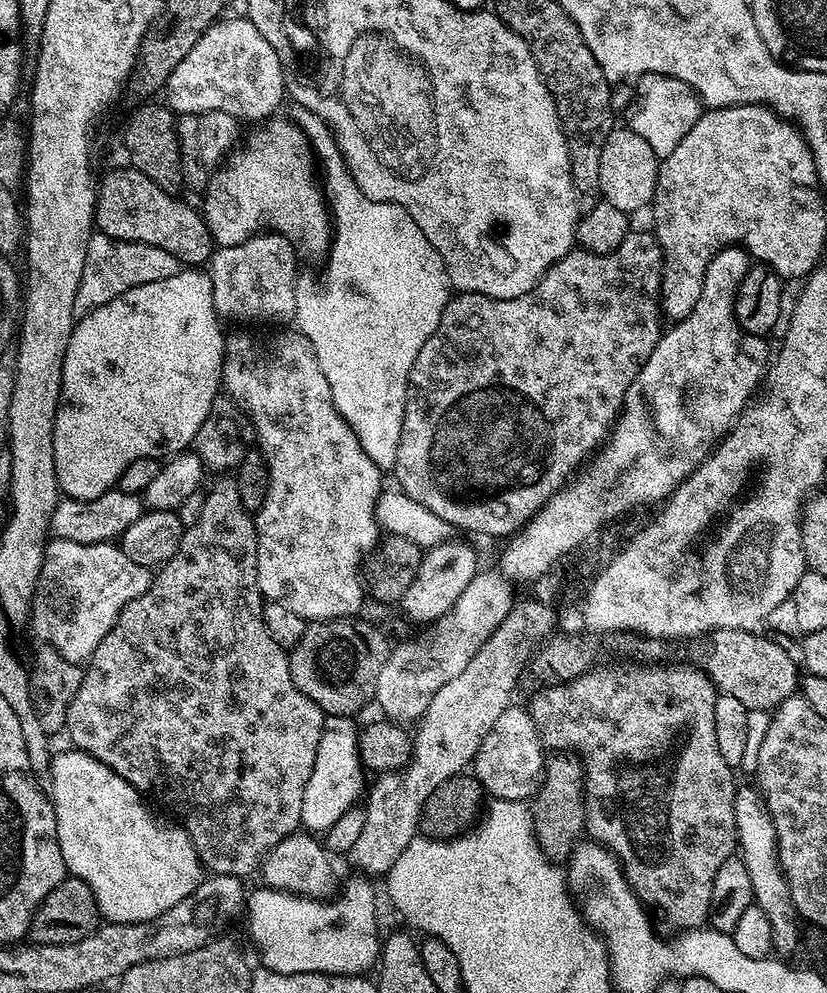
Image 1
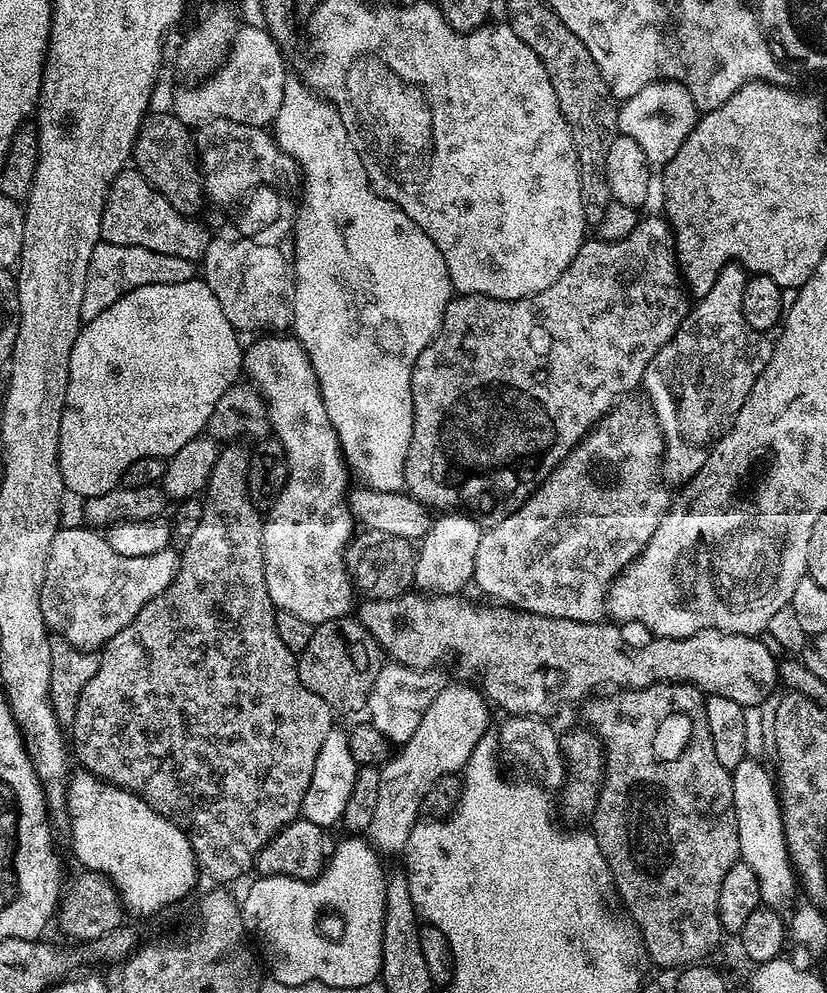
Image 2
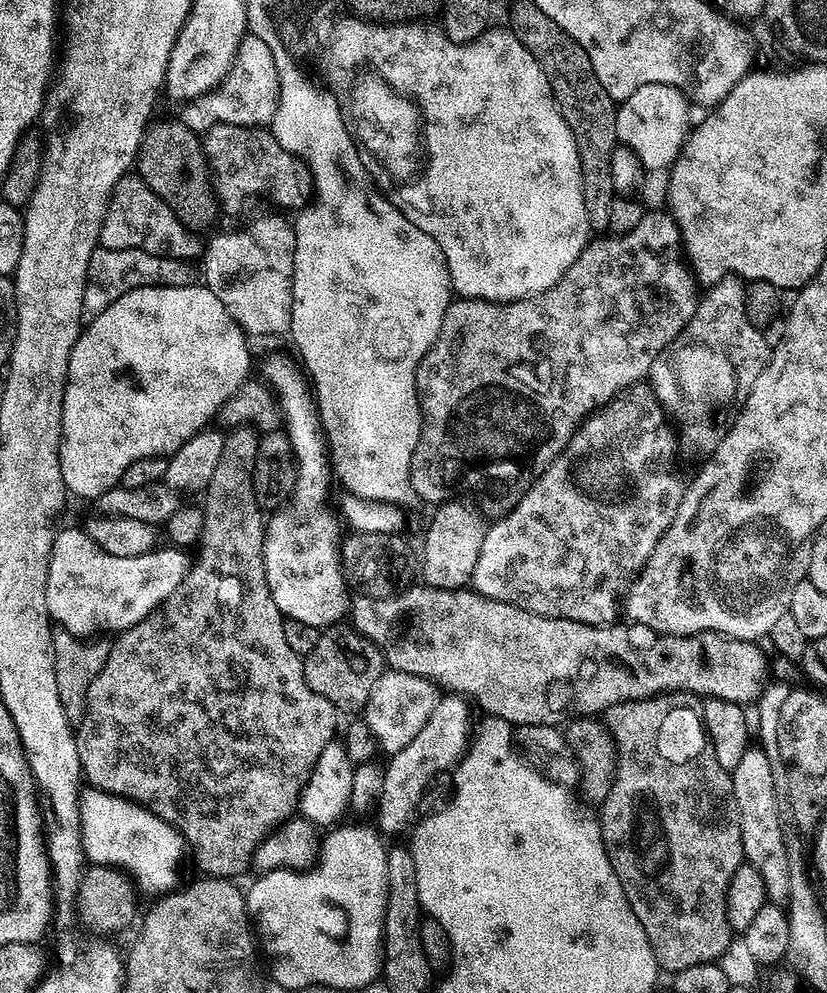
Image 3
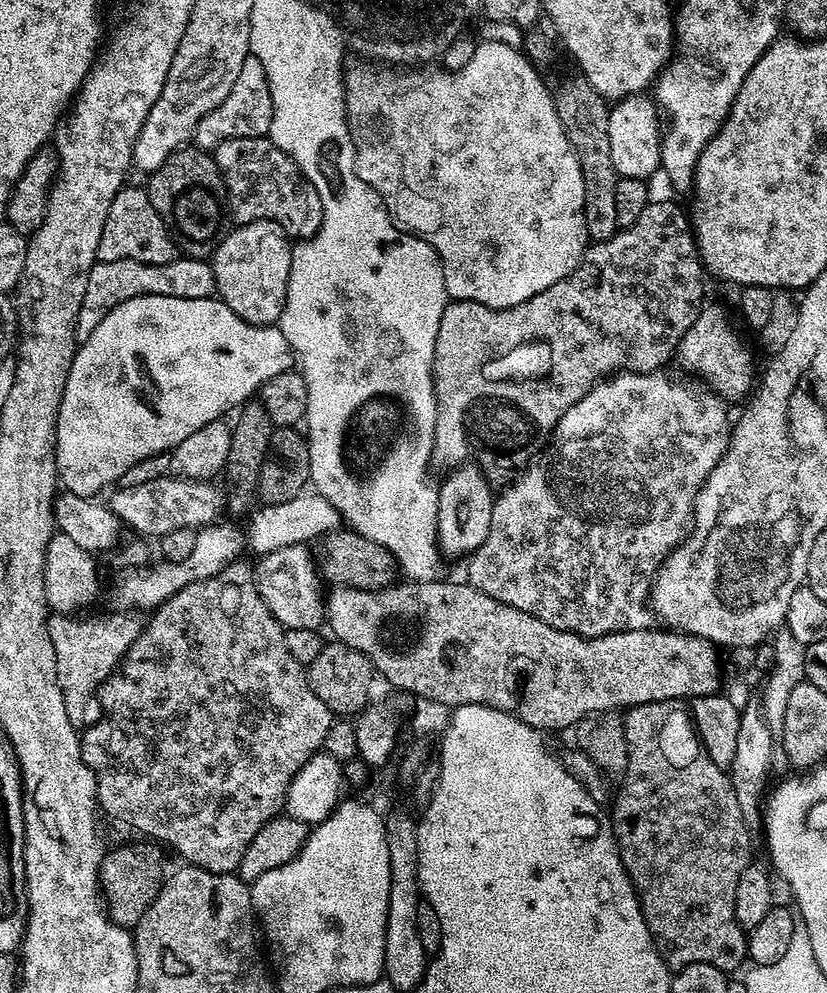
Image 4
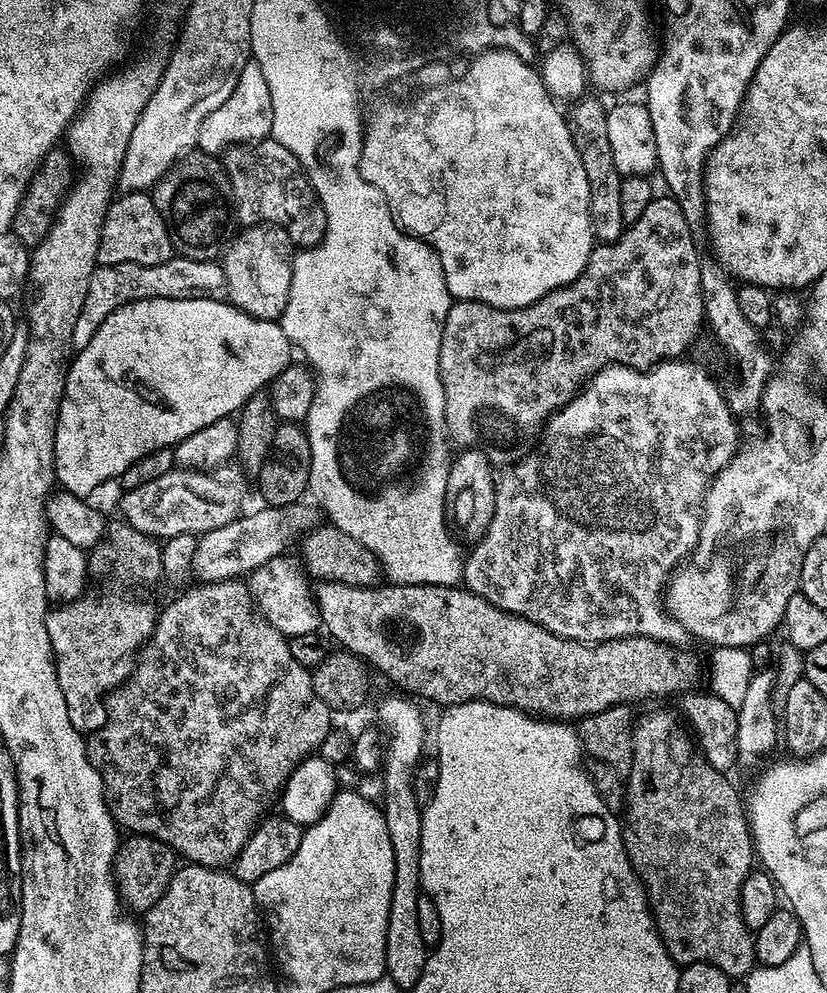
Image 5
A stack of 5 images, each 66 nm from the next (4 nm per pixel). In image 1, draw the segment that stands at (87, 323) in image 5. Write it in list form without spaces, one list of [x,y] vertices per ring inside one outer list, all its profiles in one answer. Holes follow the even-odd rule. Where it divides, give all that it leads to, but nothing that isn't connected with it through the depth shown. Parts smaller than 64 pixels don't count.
[[[99,230],[93,231],[86,246],[82,282],[78,282],[78,294],[74,298],[74,314],[78,318],[82,317],[98,306],[110,302],[110,298],[126,294],[126,290],[134,286],[146,286],[146,282],[162,282],[162,278],[178,274],[181,267],[180,260],[174,258],[174,254],[166,254],[166,250],[158,250],[158,246],[110,238]]]

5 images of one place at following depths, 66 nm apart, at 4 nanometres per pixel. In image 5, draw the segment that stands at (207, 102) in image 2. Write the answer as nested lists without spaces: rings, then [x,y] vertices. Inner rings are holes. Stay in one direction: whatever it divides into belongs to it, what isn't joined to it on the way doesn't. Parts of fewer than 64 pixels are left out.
[[[254,62],[247,64],[238,78],[238,86],[234,86],[234,94],[202,122],[202,130],[198,130],[196,148],[207,156],[219,157],[230,148],[257,144],[272,135],[274,110],[270,102],[270,86],[266,86],[266,78],[262,70]]]

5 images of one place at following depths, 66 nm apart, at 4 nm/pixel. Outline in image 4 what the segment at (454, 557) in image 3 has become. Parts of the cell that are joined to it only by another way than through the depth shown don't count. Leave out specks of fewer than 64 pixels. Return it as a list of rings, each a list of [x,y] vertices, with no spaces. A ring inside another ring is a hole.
[[[464,462],[453,467],[445,484],[439,485],[438,494],[438,530],[436,542],[440,545],[445,557],[471,554],[486,542],[486,534],[490,534],[494,492],[488,489],[489,477],[480,471],[479,463]]]

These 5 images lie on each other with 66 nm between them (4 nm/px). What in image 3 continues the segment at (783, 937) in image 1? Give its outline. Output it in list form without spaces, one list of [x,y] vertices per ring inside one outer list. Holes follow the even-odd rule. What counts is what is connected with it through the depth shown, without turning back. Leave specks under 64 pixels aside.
[[[756,746],[749,747],[738,766],[732,772],[732,789],[735,805],[738,806],[739,826],[742,827],[744,859],[756,867],[766,885],[769,903],[785,905],[790,890],[789,854],[785,832],[780,820],[780,799],[778,798],[770,761],[765,752]]]

